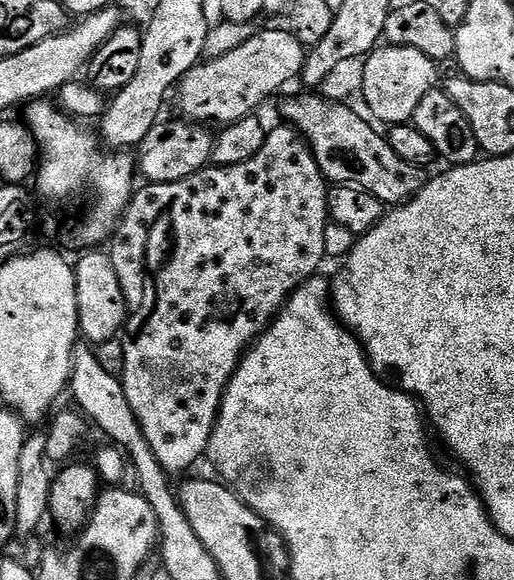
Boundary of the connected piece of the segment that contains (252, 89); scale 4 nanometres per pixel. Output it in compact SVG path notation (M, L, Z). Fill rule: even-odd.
M279 28L256 31L244 44L237 46L237 50L229 50L229 54L221 58L204 59L183 76L177 85L179 108L183 111L180 113L192 122L210 122L215 126L237 122L249 115L247 107L251 100L259 104L281 91L290 80L298 81L304 59L305 46L291 31L283 29L282 32ZM231 92L239 108L231 108Z

